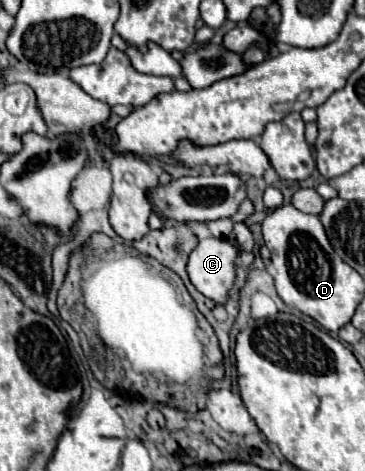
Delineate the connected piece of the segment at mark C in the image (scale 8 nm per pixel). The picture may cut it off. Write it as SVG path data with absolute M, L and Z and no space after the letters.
M204 239L190 253L188 275L192 285L216 303L228 299L228 289L234 283L234 257L238 249L228 239Z

